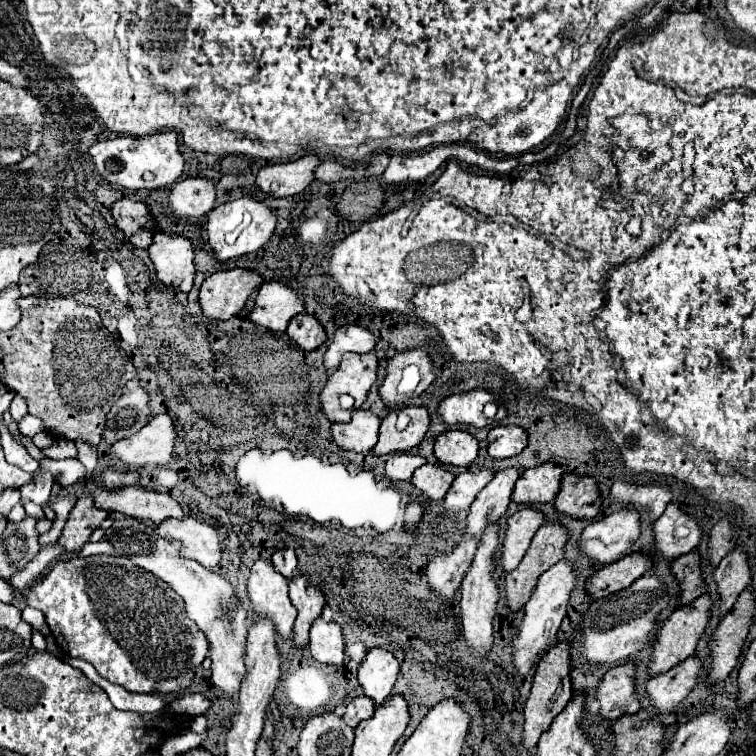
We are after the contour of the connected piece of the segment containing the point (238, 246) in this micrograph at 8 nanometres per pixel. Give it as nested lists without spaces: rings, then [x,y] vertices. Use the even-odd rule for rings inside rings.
[[[251,196],[219,204],[207,214],[209,246],[213,248],[219,260],[231,260],[237,256],[245,256],[249,252],[257,252],[271,238],[273,230],[275,230],[275,214],[263,202]]]

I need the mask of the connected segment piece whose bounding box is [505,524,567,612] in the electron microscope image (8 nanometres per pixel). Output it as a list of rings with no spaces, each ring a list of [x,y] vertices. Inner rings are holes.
[[[543,524],[535,532],[521,564],[505,576],[505,596],[511,612],[517,612],[527,604],[539,576],[563,558],[565,540],[567,530],[559,524]]]

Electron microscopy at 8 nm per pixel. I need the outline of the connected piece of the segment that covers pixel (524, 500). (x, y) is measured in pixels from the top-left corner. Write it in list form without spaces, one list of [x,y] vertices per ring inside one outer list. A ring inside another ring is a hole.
[[[541,464],[537,468],[529,468],[521,478],[517,480],[511,500],[515,504],[547,504],[553,502],[553,498],[559,492],[561,476],[565,474],[565,468],[559,464]]]

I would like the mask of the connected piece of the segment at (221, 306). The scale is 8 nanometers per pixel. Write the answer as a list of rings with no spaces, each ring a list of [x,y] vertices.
[[[241,268],[217,272],[209,276],[199,290],[203,316],[209,320],[227,320],[235,316],[247,302],[253,288],[261,286],[263,278]]]

